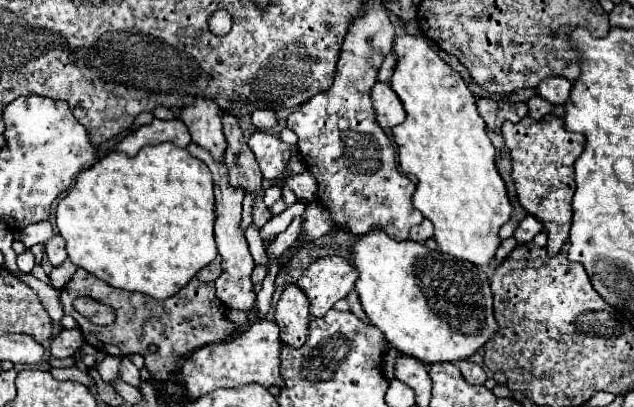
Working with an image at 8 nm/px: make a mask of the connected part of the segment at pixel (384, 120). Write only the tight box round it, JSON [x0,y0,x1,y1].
[371,82,405,128]

